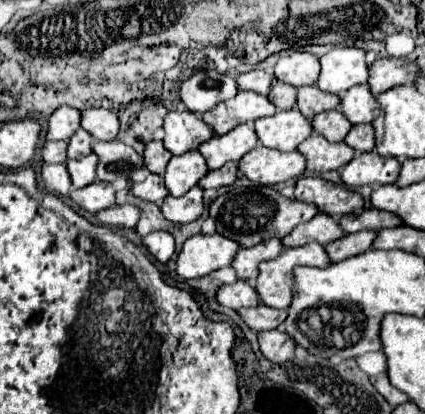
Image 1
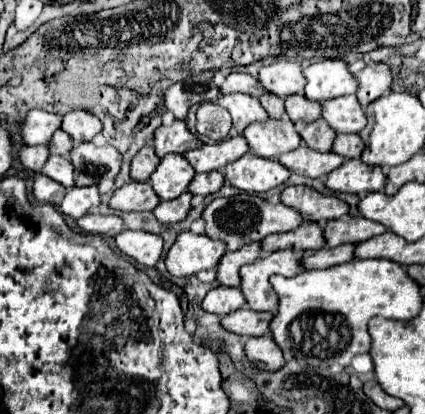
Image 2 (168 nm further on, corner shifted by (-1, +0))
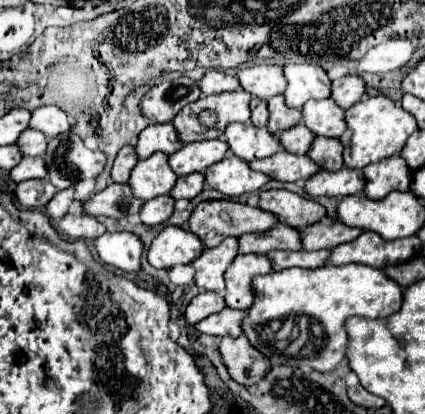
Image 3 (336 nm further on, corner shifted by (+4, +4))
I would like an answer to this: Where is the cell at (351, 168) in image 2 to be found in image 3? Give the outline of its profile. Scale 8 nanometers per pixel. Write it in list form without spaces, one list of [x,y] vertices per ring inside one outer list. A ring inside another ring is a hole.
[[[340,168],[340,170],[320,170],[306,182],[306,192],[310,196],[350,196],[360,194],[366,186],[366,178],[362,170],[356,168]]]

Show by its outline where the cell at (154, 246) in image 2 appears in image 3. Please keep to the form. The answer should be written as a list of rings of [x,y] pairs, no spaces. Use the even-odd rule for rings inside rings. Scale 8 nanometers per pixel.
[[[106,232],[96,240],[96,250],[102,262],[122,270],[122,272],[138,272],[140,258],[144,252],[144,242],[132,232]]]

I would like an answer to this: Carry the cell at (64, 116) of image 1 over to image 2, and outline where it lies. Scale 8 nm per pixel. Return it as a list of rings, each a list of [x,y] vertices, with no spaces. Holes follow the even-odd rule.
[[[29,110],[21,124],[21,140],[27,146],[49,144],[55,130],[59,130],[61,116],[45,110]]]

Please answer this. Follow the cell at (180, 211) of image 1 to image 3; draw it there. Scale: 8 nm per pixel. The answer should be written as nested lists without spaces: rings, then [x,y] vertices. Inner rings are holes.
[[[162,194],[158,198],[144,202],[144,206],[140,210],[142,222],[148,224],[148,226],[158,226],[158,224],[166,222],[174,212],[174,202],[176,200],[170,194]]]

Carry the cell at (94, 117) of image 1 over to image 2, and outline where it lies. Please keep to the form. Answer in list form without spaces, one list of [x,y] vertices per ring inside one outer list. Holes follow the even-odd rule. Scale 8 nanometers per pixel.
[[[73,110],[63,116],[61,130],[67,132],[75,142],[87,142],[95,134],[101,132],[101,122],[97,116],[85,112],[85,110]]]

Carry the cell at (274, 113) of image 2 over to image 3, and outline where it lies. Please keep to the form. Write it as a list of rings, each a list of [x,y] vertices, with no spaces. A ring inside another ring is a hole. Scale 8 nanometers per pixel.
[[[252,98],[250,100],[250,110],[252,110],[252,122],[256,126],[266,126],[268,124],[268,108],[266,108],[266,102],[260,100],[260,98]]]

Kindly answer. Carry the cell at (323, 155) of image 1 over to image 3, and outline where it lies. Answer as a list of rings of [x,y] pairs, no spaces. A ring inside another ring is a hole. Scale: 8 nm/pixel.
[[[286,150],[276,152],[274,156],[268,158],[260,158],[250,162],[250,166],[258,172],[266,172],[268,176],[282,180],[282,182],[296,182],[300,178],[308,180],[310,176],[314,176],[320,168],[314,160],[310,160],[310,156],[306,154],[292,154]]]

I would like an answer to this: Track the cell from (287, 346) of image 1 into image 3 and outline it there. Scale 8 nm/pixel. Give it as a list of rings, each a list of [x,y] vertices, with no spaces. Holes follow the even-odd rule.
[[[224,336],[220,340],[220,354],[230,376],[242,386],[256,384],[270,372],[270,358],[254,348],[246,336]]]

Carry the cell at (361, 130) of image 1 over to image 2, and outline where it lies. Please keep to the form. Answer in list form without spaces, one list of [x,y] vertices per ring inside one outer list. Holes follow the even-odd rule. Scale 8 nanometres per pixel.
[[[337,134],[331,152],[343,156],[343,158],[359,158],[363,152],[363,140],[357,134]]]

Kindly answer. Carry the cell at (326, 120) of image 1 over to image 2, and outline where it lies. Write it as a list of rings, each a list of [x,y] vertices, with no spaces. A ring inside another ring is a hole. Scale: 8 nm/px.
[[[319,118],[319,120],[311,122],[311,124],[307,124],[299,132],[299,136],[305,142],[305,146],[309,146],[309,148],[313,148],[317,152],[329,152],[329,148],[331,148],[337,134],[329,128],[329,124],[323,118]]]

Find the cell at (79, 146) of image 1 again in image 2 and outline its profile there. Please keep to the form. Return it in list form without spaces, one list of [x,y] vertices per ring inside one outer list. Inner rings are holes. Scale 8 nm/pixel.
[[[55,132],[55,136],[51,138],[51,144],[49,144],[49,154],[59,154],[59,156],[67,156],[69,150],[73,148],[73,140],[63,132]]]

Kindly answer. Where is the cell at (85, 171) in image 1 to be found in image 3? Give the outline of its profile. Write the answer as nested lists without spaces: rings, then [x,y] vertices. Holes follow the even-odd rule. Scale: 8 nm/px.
[[[34,156],[34,158],[24,158],[16,168],[10,170],[10,178],[14,182],[22,182],[22,180],[32,180],[32,178],[46,178],[48,176],[48,168],[42,156]]]

